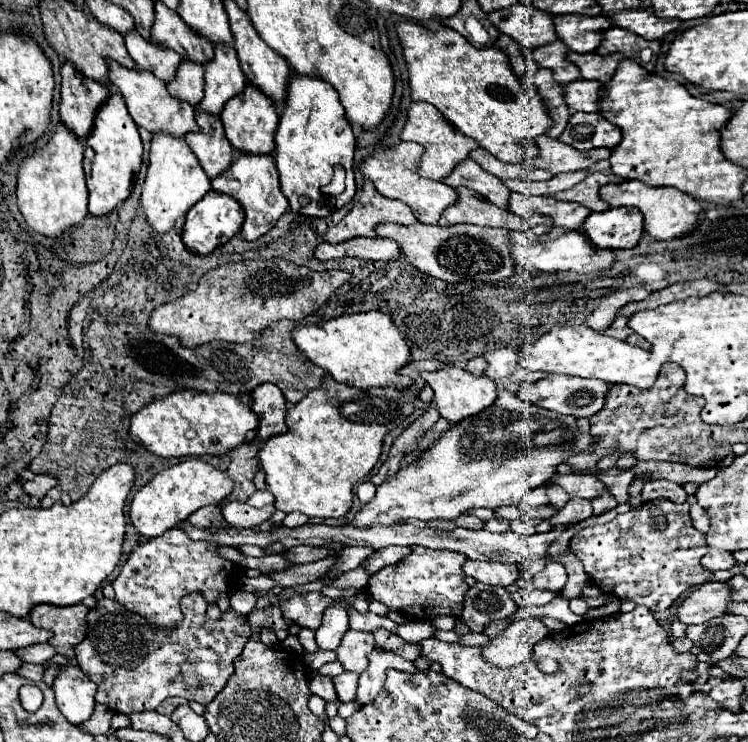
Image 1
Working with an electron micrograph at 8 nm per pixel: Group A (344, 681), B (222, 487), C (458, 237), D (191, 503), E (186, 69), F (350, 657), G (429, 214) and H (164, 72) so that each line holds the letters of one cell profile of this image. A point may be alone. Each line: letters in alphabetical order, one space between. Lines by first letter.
A
B D
C
E
F
G
H

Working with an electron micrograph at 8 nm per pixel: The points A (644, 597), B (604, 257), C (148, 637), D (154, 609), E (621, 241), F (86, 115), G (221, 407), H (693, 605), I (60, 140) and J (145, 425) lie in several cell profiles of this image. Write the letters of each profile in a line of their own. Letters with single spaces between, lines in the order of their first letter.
A
B
C
D
E
F
G J
H
I

